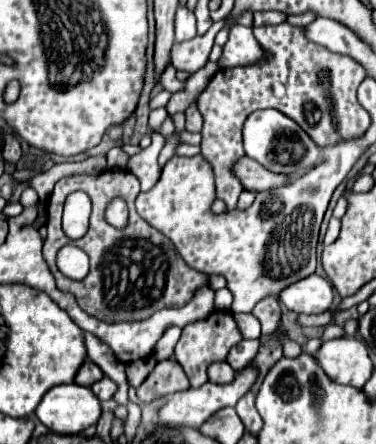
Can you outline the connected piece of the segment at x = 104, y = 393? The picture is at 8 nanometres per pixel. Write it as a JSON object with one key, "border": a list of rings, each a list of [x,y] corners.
{"border":[[[104,376],[100,382],[94,382],[90,390],[98,396],[98,400],[110,400],[116,392],[116,384],[108,376]]]}

